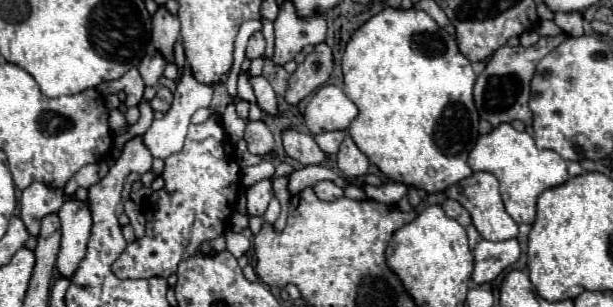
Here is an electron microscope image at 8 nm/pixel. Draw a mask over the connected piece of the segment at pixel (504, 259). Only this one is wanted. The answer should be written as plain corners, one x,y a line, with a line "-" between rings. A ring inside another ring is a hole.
516,238
502,240
502,242
490,242
480,240
474,248
474,272
472,280
476,284
484,284
494,280
504,268
514,264
520,258
520,246

